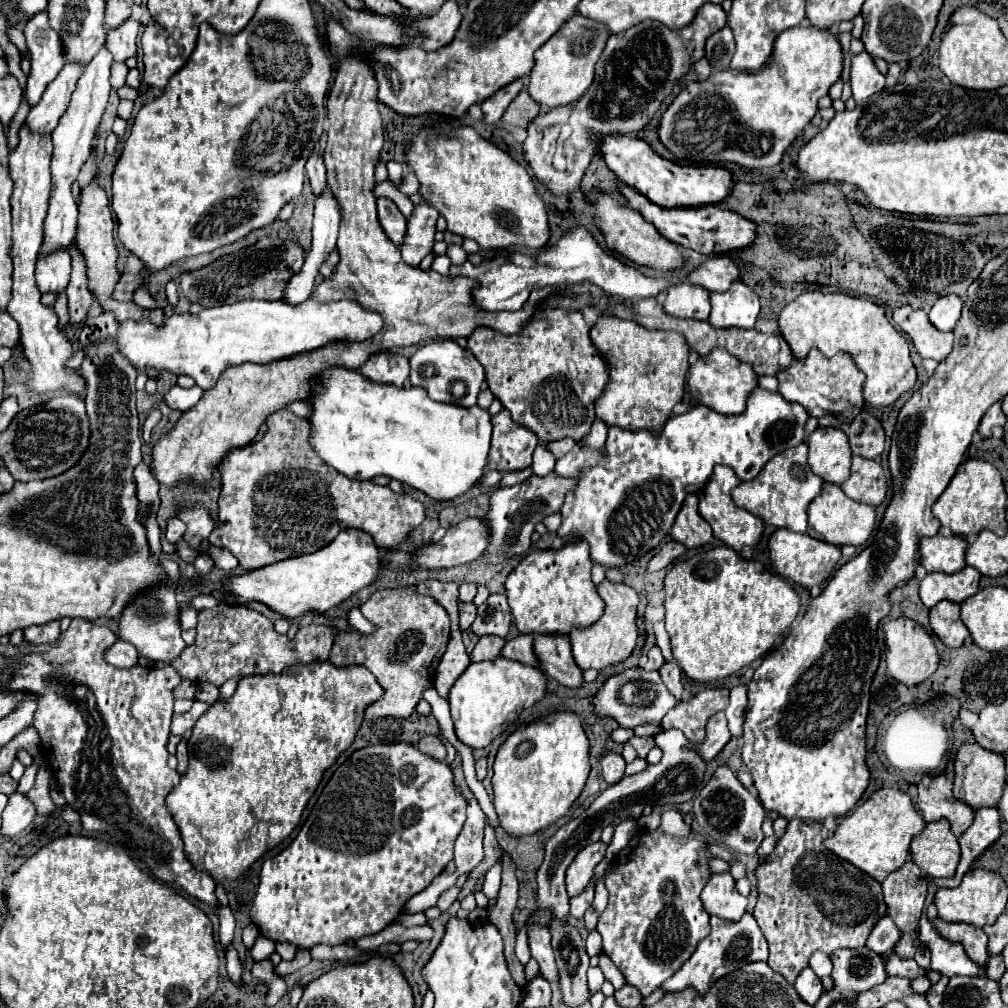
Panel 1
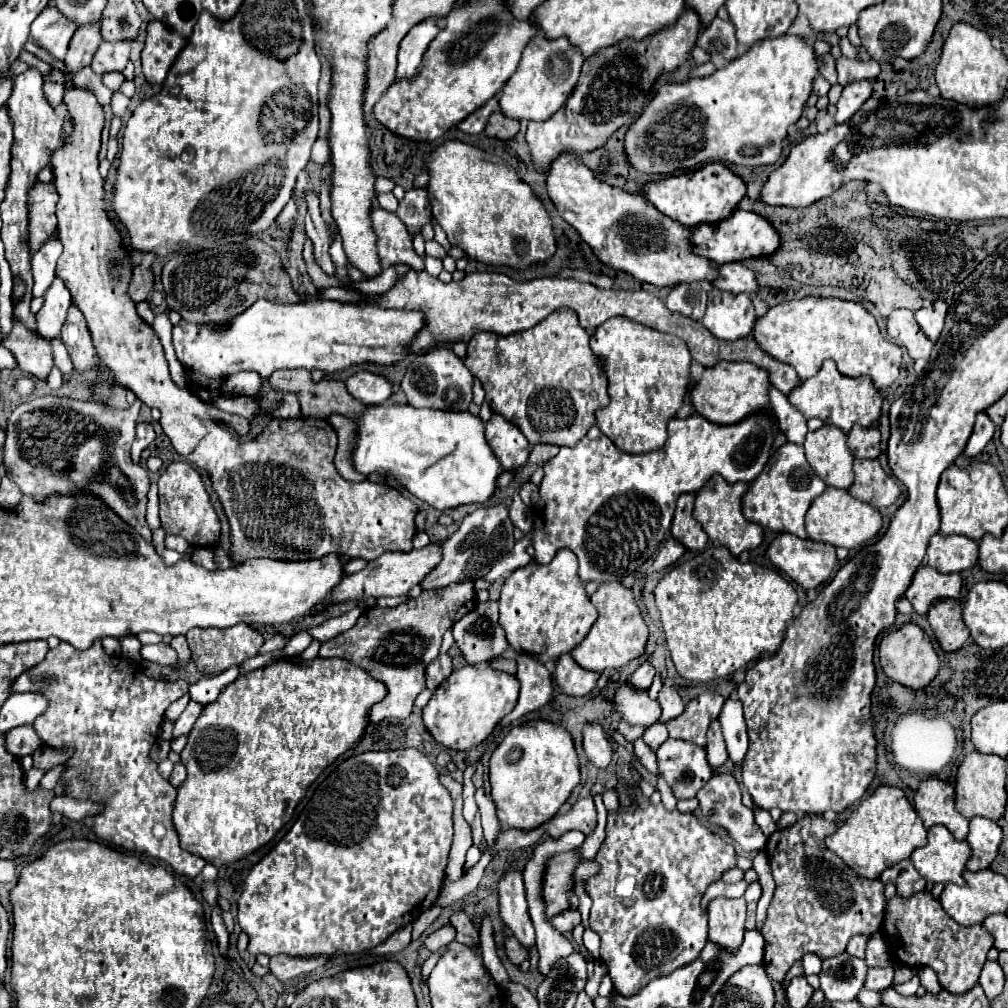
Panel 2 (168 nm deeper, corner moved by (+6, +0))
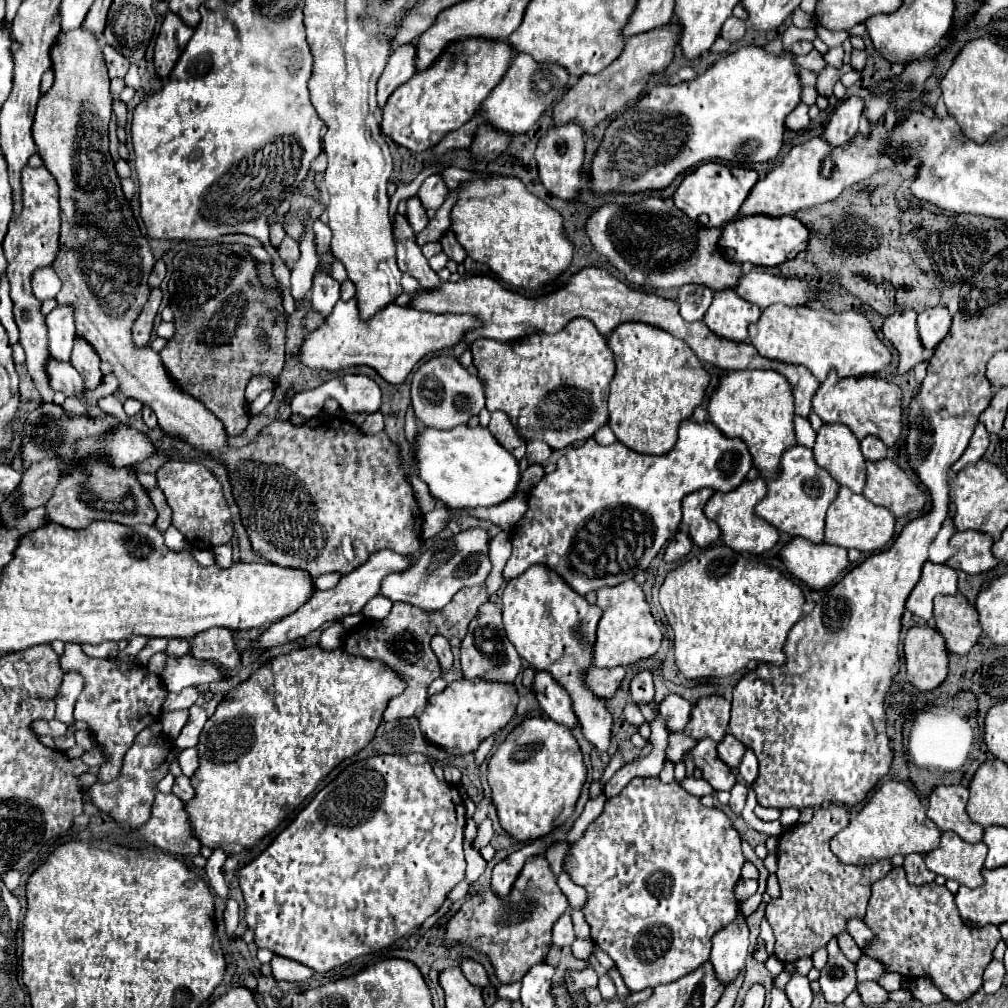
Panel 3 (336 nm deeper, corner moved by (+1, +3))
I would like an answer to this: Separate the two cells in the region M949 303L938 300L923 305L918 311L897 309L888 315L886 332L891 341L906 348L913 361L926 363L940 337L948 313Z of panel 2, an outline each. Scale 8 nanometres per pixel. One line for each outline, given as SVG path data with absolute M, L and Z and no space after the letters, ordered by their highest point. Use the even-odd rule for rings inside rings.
M938 300L933 301L933 304L930 305L924 304L918 311L915 311L916 322L918 322L924 335L926 335L931 342L935 343L940 337L948 309L949 303Z
M897 309L888 315L886 320L886 332L891 341L899 347L906 348L913 361L926 363L934 349L934 342L931 342L920 325L916 322L915 312L906 309Z

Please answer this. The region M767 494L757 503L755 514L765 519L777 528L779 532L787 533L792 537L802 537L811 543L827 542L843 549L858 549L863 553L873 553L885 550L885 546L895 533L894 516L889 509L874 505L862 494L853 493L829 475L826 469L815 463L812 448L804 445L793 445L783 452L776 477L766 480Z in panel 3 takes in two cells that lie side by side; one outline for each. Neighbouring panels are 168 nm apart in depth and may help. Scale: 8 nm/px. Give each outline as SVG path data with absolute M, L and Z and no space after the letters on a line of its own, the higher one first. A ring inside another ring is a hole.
M793 445L783 452L776 477L766 480L767 494L757 503L755 514L760 519L765 519L777 528L779 532L787 533L792 537L802 537L811 543L824 542L825 519L829 504L837 497L839 483L829 475L826 469L815 463L812 448L804 445Z
M840 486L837 497L829 504L824 528L824 542L843 549L858 549L863 553L885 550L885 546L895 533L894 516L889 509L874 505L862 494L853 493L851 489Z

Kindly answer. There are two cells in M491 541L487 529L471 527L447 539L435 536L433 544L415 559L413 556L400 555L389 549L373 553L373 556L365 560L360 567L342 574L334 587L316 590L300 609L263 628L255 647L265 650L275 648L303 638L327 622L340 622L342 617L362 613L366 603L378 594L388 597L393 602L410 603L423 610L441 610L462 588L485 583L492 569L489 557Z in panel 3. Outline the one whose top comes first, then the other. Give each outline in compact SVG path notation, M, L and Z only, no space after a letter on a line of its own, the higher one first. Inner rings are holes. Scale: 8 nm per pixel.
M471 527L453 537L434 537L433 544L414 559L410 569L393 573L384 579L380 594L393 602L405 602L423 610L441 610L464 587L483 585L491 574L489 544L492 538L487 529Z
M385 549L381 552L373 553L373 556L365 560L364 563L350 573L342 574L340 581L334 587L326 590L316 590L309 601L297 609L288 617L283 617L272 623L270 626L263 628L263 632L255 642L255 647L265 648L265 650L281 646L287 642L293 642L303 638L314 629L321 627L323 624L331 621L340 622L342 617L362 613L366 603L377 597L381 592L381 584L384 579L393 573L401 573L410 569L414 563L413 556L400 555L393 550Z

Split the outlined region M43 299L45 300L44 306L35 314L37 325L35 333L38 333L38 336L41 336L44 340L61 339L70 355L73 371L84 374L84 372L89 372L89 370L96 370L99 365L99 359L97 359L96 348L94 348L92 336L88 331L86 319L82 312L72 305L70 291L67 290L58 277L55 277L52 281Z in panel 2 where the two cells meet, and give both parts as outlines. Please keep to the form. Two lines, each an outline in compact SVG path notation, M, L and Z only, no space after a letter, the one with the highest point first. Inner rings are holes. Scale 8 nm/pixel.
M58 277L52 281L50 288L43 296L44 306L35 314L38 336L44 340L61 339L62 327L72 305L70 291Z
M76 306L68 309L64 327L61 331L61 340L70 355L73 371L79 374L96 370L99 365L96 348L92 336L88 331L86 319Z

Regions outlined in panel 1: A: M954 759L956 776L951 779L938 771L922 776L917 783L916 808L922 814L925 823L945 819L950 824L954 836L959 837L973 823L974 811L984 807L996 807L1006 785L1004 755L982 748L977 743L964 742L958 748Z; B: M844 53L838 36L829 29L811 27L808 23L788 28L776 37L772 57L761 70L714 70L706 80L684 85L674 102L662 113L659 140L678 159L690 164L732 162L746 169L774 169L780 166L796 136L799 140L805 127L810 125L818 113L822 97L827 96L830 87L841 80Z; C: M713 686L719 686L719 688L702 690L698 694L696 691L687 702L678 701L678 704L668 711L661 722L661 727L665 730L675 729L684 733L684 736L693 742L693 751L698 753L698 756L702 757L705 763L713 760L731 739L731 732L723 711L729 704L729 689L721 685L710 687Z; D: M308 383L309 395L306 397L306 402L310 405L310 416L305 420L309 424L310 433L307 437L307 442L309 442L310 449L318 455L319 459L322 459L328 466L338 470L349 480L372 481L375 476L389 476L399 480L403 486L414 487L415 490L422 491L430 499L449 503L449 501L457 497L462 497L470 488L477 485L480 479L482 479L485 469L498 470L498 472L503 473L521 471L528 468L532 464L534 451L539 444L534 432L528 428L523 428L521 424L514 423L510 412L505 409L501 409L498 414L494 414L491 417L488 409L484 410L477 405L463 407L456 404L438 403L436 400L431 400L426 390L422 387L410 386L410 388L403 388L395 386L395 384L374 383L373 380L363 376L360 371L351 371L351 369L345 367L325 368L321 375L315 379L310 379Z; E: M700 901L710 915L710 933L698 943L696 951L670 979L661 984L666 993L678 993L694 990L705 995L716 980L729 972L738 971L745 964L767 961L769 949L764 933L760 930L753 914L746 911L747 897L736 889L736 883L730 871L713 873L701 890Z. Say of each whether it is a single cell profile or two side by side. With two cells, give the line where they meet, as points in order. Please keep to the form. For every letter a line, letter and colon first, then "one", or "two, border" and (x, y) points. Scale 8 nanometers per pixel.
A: two, border (951, 778), (952, 794), (967, 803), (974, 810)
B: one
C: two, border (722, 711), (717, 711), (707, 720), (704, 729), (705, 735), (700, 741), (693, 744)
D: two, border (491, 417), (492, 429), (486, 468)
E: two, border (747, 911), (737, 920), (723, 919), (717, 915), (710, 915)

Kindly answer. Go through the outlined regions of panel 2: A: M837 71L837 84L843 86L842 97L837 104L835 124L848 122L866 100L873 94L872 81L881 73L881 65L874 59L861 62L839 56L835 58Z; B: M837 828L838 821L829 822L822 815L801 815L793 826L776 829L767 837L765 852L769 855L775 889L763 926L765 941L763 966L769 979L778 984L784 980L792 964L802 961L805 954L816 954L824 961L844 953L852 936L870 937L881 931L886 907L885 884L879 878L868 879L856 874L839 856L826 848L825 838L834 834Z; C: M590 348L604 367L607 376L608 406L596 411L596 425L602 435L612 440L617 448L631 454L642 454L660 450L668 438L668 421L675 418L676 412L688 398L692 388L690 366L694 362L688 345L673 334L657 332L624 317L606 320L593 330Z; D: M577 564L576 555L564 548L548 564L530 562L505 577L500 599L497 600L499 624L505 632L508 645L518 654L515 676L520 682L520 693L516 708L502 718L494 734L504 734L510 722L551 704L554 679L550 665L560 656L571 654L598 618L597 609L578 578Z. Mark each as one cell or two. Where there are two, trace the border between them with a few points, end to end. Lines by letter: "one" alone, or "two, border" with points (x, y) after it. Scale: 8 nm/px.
A: two, border (871, 82), (867, 79), (859, 79), (843, 87)
B: one
C: one
D: two, border (518, 655), (522, 652), (528, 653), (549, 666)

